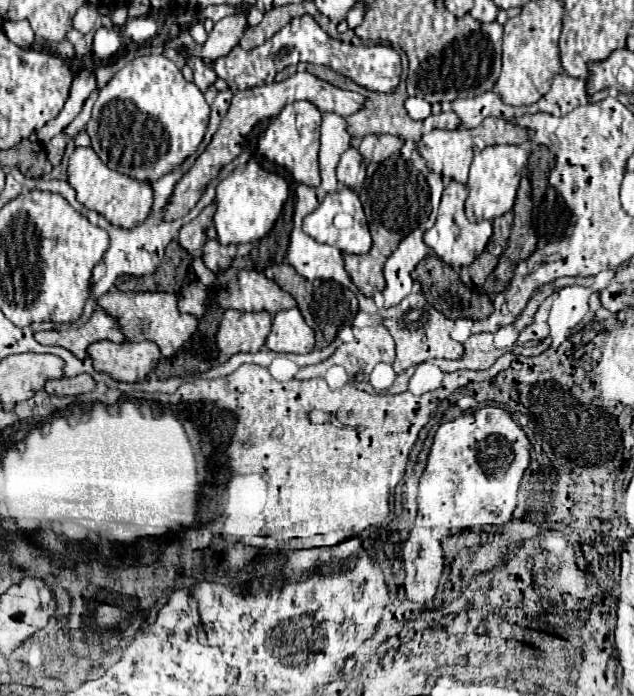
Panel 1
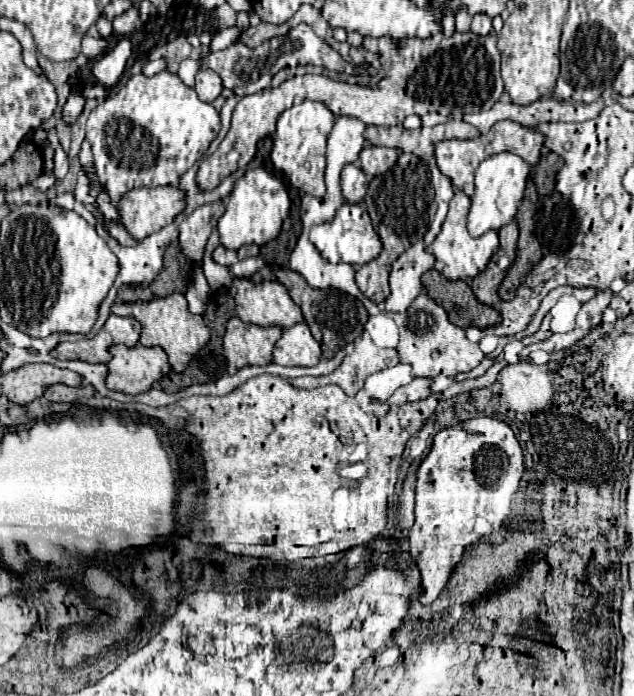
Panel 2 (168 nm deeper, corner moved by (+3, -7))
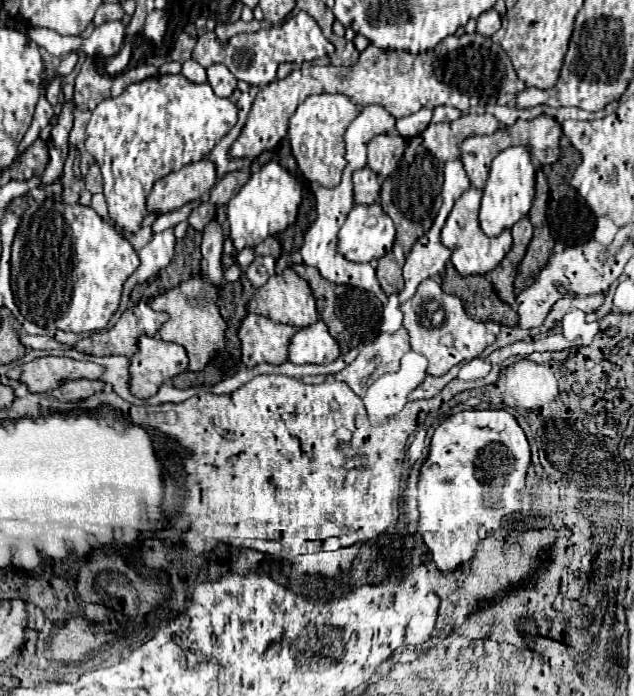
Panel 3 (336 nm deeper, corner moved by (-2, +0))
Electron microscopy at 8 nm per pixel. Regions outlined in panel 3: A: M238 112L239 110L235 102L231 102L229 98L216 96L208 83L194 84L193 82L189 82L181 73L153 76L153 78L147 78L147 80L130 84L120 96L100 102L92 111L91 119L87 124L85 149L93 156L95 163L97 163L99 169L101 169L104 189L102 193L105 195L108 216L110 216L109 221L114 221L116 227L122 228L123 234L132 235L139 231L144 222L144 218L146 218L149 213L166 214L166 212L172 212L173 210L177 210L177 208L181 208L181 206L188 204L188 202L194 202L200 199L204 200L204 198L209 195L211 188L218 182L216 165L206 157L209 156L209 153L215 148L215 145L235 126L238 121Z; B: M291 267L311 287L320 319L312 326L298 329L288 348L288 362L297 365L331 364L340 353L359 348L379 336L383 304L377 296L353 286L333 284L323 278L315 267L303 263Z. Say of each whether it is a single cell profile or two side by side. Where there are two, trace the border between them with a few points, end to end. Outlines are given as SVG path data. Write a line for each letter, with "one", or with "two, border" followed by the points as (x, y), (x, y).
A: two, border (205, 157), (186, 163), (161, 177), (148, 193), (145, 208), (149, 212)
B: two, border (320, 318), (327, 326), (330, 335), (339, 345), (340, 352)

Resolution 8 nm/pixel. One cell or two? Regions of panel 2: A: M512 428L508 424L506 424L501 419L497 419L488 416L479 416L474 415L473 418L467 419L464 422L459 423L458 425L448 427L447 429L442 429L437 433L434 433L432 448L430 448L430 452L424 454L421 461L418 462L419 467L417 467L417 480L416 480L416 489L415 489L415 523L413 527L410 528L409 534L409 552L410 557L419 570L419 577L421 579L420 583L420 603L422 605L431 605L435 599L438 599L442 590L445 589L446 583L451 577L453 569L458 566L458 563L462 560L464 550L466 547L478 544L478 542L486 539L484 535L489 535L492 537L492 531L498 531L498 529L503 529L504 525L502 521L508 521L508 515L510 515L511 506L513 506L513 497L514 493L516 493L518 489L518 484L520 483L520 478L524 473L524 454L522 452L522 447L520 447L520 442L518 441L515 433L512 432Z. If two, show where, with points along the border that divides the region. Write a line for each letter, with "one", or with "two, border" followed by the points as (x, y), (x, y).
A: one

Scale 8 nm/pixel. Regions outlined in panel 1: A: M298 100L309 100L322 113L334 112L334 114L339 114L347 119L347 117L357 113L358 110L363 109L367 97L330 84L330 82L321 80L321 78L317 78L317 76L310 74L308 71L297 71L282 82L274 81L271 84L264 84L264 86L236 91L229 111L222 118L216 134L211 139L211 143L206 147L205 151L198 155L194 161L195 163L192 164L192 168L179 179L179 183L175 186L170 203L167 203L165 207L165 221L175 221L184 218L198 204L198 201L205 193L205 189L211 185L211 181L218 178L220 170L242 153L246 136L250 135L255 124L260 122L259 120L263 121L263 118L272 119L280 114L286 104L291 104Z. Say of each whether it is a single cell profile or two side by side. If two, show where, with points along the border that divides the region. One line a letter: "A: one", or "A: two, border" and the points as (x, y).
A: one

